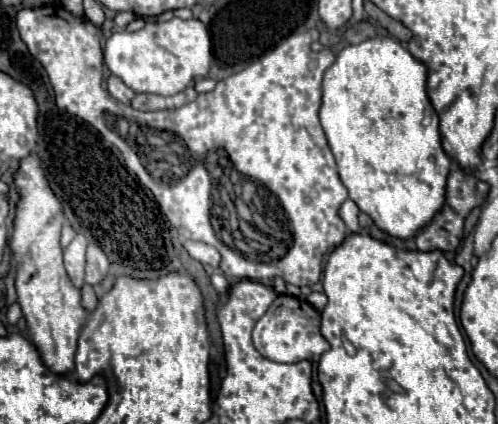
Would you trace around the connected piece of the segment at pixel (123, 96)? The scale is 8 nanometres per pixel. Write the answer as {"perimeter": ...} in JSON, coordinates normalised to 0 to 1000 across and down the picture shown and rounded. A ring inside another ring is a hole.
{"perimeter":[[[219,179],[215,184],[215,212],[219,212],[219,222],[227,222],[239,241],[251,241],[251,245],[259,245],[259,236],[267,231],[267,212],[259,212],[255,203],[251,203],[251,193],[243,189],[243,184],[235,184],[235,179]]]}

